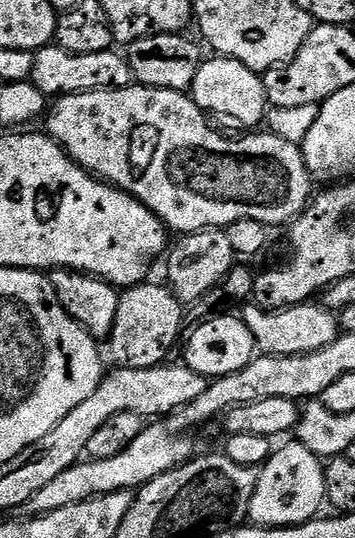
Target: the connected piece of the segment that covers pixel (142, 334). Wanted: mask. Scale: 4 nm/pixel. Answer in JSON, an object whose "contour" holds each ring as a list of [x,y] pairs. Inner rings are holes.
{"contour":[[[143,281],[137,287],[127,287],[118,296],[116,321],[108,340],[115,368],[148,369],[167,362],[170,350],[178,343],[182,331],[183,304],[170,292],[169,286]]]}

